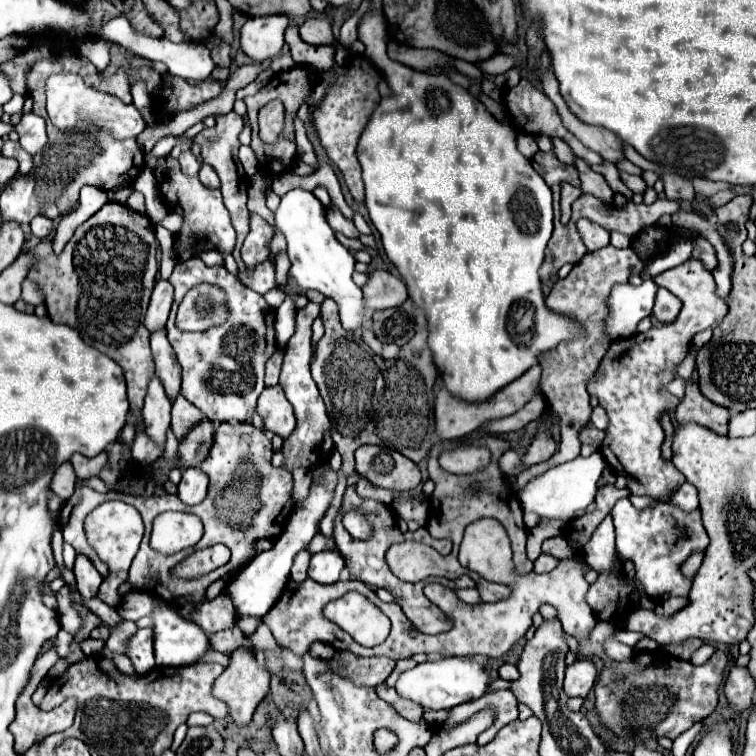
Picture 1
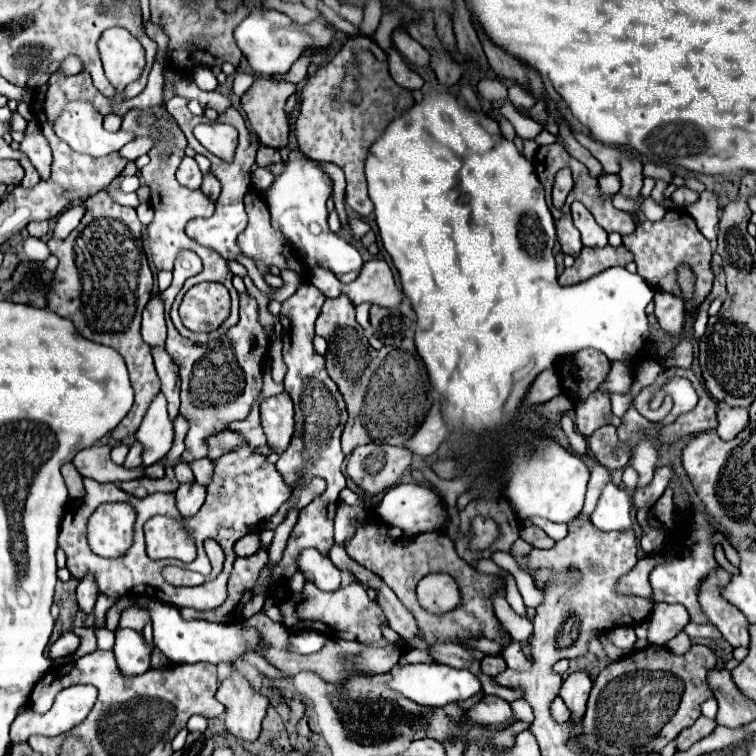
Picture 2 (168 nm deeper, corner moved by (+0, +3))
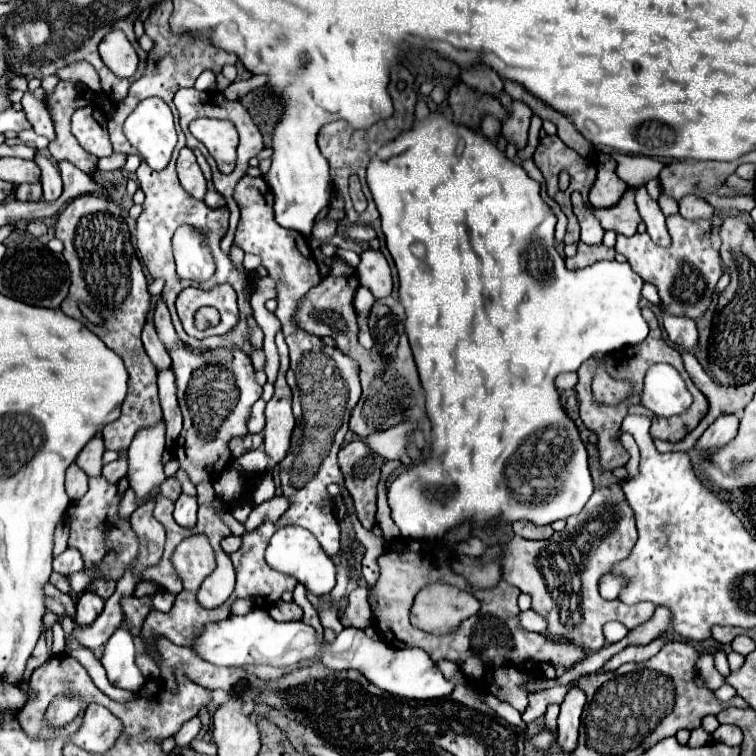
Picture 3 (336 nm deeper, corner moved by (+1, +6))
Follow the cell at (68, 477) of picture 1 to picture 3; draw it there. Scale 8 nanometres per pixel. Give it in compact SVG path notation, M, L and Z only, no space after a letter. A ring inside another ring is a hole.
M75 463L69 465L67 475L65 475L65 489L71 501L77 501L79 497L83 497L87 493L87 481L89 477L85 475L83 469L79 469Z

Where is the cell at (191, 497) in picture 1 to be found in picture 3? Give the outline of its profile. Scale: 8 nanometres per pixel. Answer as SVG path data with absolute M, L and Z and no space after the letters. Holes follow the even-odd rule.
M181 493L179 499L175 501L175 521L181 525L181 527L193 527L195 521L197 521L197 497L193 495L185 495Z

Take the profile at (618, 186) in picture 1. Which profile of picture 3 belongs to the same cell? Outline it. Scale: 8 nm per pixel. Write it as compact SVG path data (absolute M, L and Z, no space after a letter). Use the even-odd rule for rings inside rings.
M679 213L667 217L667 229L671 235L671 245L661 247L651 241L647 233L635 233L633 237L617 235L617 245L615 251L623 253L629 261L629 265L651 285L659 289L661 305L667 309L671 315L687 315L691 319L699 319L709 303L713 289L723 275L719 253L711 247L709 241L709 231L711 231L711 221L689 221L681 217Z

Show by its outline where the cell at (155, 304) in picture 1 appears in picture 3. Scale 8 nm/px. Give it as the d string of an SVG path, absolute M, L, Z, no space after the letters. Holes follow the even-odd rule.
M145 323L143 327L143 333L141 333L141 341L145 345L145 351L147 355L151 357L151 361L155 363L157 369L163 369L163 367L171 367L171 357L165 349L165 345L161 343L161 339L157 337L157 329L153 323Z

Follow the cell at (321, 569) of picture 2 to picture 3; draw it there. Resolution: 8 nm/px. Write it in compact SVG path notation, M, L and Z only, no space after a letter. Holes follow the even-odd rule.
M285 527L277 529L277 533L271 537L269 547L265 551L265 561L287 575L293 575L299 583L303 583L311 593L315 595L327 595L335 587L335 565L333 561L321 551L319 541L303 527Z

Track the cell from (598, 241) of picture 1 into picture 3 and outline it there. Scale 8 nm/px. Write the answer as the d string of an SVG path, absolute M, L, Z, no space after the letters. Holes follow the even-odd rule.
M573 191L571 195L571 201L573 201L573 213L581 225L581 241L587 243L587 245L595 245L595 243L601 243L603 241L603 227L599 225L599 221L591 215L589 211L589 205L583 201L581 193L579 191Z

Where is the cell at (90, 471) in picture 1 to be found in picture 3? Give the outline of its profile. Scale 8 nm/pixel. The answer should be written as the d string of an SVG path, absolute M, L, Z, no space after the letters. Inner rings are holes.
M93 437L93 439L83 447L83 451L77 455L75 463L77 463L89 477L99 477L99 475L101 475L101 467L103 467L103 461L101 461L101 437Z

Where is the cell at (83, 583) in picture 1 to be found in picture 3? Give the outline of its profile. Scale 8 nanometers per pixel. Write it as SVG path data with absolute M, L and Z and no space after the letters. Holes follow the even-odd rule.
M85 591L77 601L77 625L89 625L103 611L105 601L93 591Z

